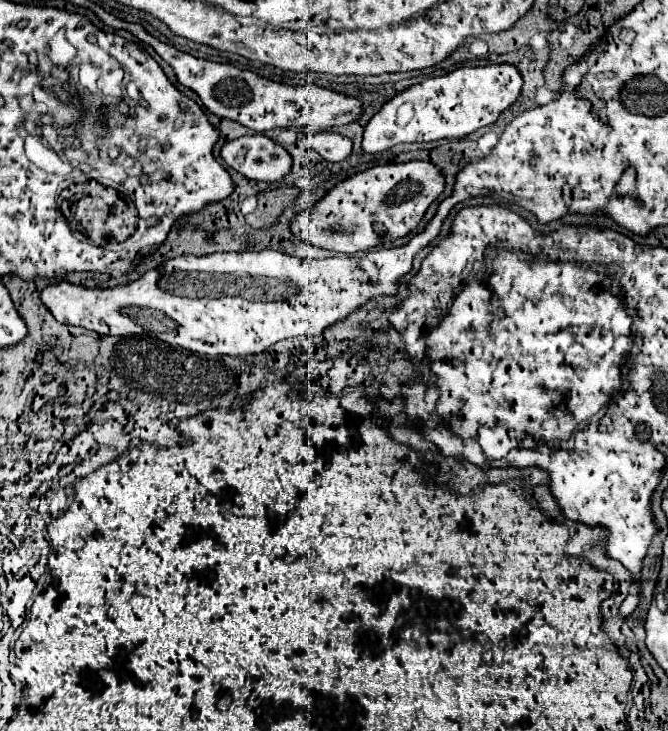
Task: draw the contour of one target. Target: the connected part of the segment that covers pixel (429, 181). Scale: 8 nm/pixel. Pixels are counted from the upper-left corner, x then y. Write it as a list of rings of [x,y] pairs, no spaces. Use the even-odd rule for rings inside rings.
[[[409,161],[375,165],[339,181],[317,201],[311,211],[299,211],[297,217],[291,219],[289,231],[297,239],[319,249],[339,253],[369,251],[375,245],[405,237],[409,231],[413,231],[423,219],[427,207],[441,195],[443,185],[445,181],[441,169],[433,163]],[[305,215],[309,217],[307,227]]]

